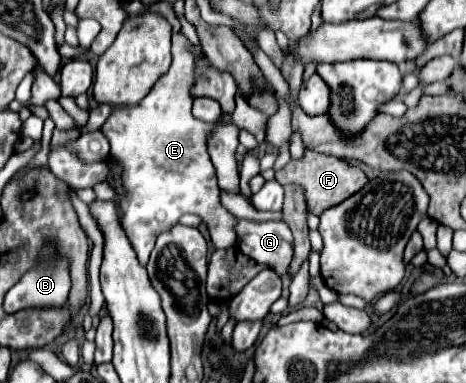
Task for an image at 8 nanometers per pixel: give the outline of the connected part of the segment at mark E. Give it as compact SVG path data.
M181 32L173 34L171 56L173 56L171 68L155 82L155 88L151 88L151 92L135 106L113 108L107 122L99 128L111 144L109 156L121 168L121 182L125 190L123 198L117 204L121 226L143 266L149 260L151 248L155 246L159 232L167 232L169 228L173 228L183 214L197 214L197 216L203 216L203 220L207 220L207 214L211 214L215 208L217 176L207 152L207 140L217 124L201 122L191 114L191 104L193 104L191 90L197 80L197 72L195 72L197 56L193 54L193 42L187 40L187 36L183 36Z

